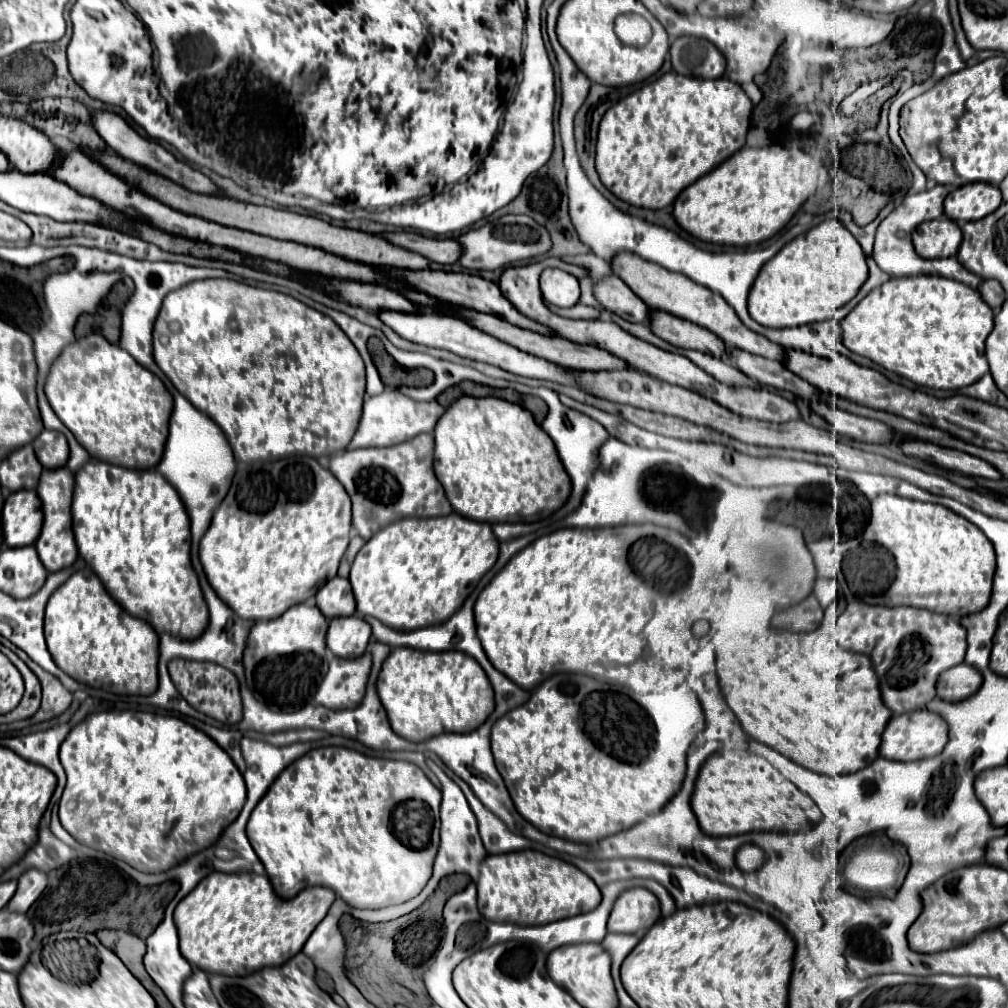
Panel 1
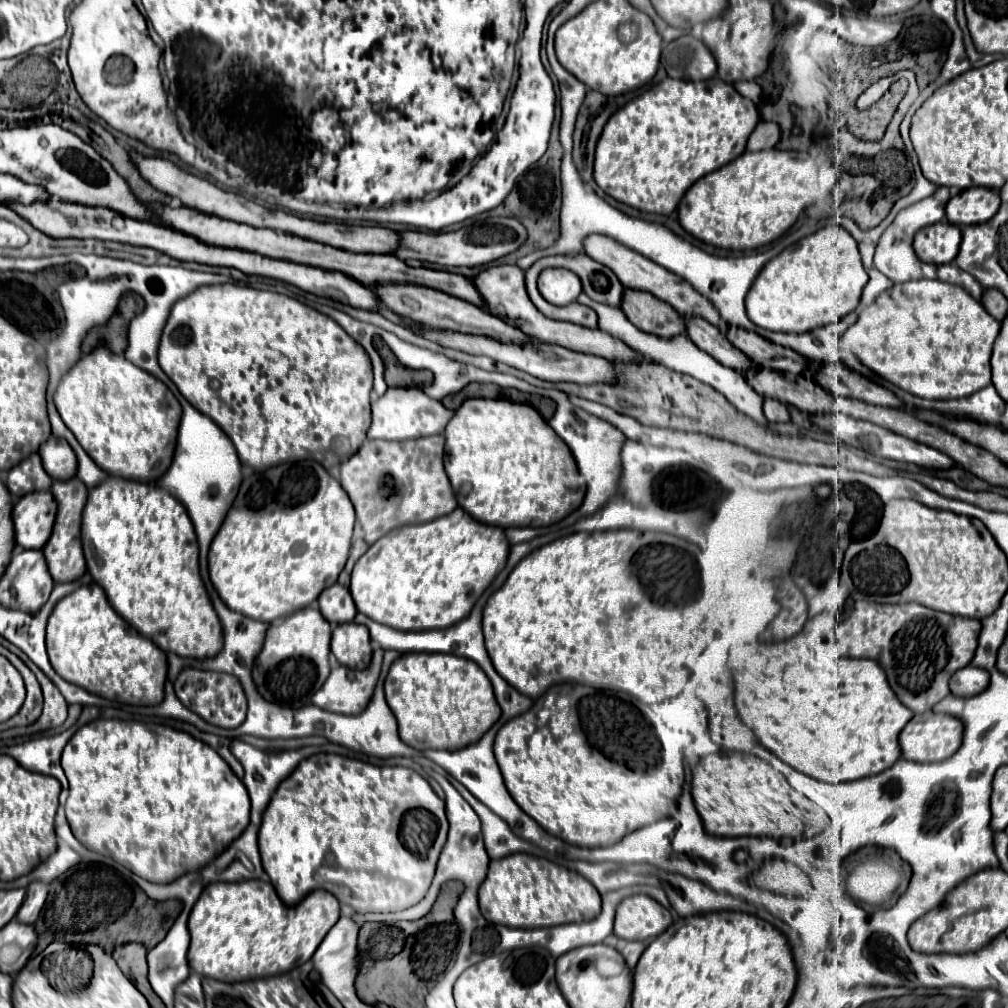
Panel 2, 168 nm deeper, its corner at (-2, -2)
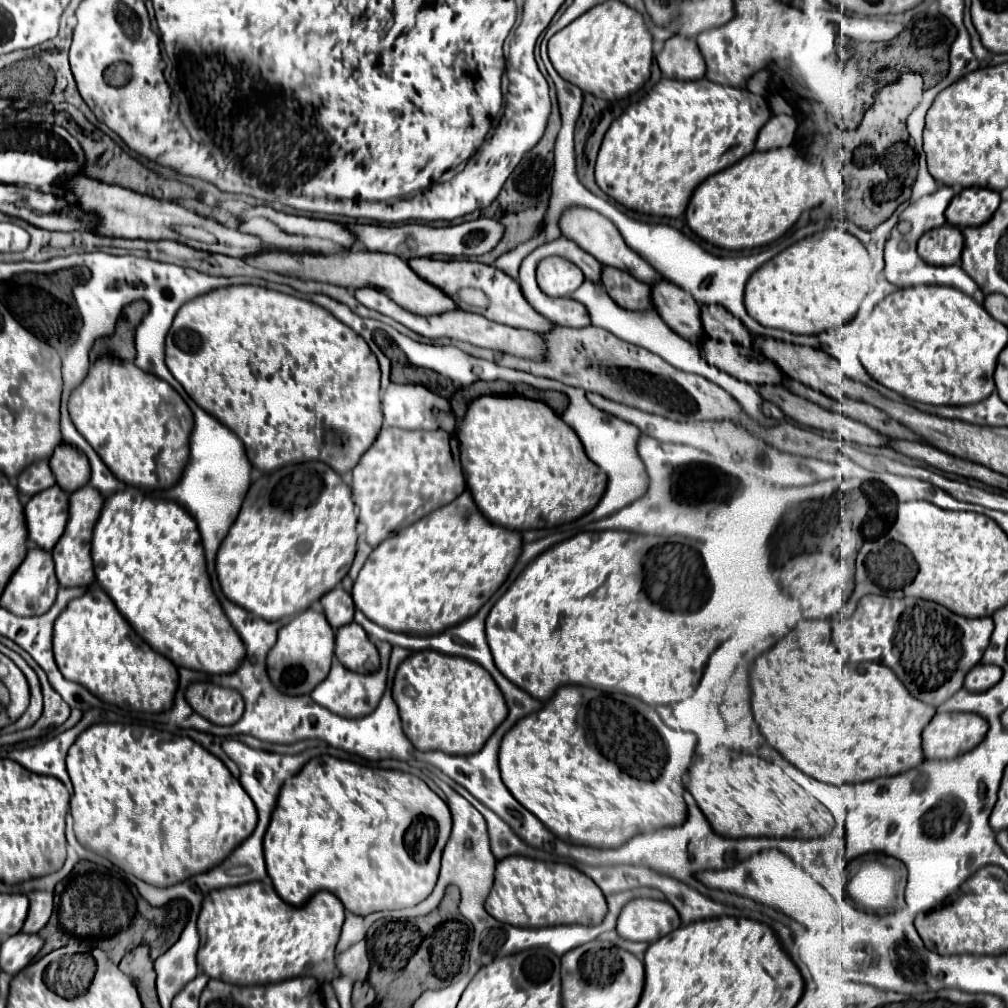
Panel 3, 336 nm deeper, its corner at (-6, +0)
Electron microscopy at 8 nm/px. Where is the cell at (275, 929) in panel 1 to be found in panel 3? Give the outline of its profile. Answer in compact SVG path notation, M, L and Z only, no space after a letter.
M265 881L215 889L205 897L197 921L201 937L197 963L211 979L233 985L263 985L303 975L329 983L337 977L335 945L343 915L345 907L329 891L319 891L307 905L293 907Z

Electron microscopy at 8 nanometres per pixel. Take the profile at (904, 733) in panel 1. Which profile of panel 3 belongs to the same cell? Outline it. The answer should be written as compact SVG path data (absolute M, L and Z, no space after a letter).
M937 713L923 731L927 759L953 759L977 747L989 723L977 713Z

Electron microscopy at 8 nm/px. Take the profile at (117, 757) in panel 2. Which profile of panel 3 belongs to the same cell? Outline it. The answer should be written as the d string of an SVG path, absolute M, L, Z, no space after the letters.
M98 723L91 725L89 729L85 729L77 737L73 747L69 749L69 753L67 753L67 771L69 771L69 777L73 781L71 815L73 815L73 823L75 823L77 841L85 849L109 859L121 871L131 873L137 879L141 879L141 881L145 881L145 883L149 883L153 887L171 887L171 885L181 883L181 881L193 877L193 875L199 875L199 873L205 873L205 871L217 867L221 861L225 861L231 855L231 851L237 845L241 845L253 833L253 829L257 825L257 809L255 809L251 797L241 787L241 783L229 773L229 769L215 755L211 755L199 743L189 741L189 737L175 737L175 735L169 735L169 733L161 733L157 729L149 729L149 727L135 724Z

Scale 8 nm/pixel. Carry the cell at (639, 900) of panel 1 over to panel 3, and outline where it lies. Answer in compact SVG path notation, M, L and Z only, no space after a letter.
M633 899L623 907L617 919L617 933L629 941L653 943L679 925L681 919L667 901Z

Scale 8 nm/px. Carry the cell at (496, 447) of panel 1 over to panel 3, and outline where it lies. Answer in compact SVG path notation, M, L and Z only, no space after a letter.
M519 395L477 397L467 409L457 437L465 481L473 491L473 499L477 507L481 507L481 513L501 527L517 531L551 529L589 513L605 493L607 475L585 455L583 445L577 441L577 433L543 401Z

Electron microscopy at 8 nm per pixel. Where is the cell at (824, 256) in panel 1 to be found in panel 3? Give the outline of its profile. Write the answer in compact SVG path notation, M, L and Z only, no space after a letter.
M825 229L787 247L761 265L745 287L745 309L763 327L817 335L851 321L869 287L871 259L847 231Z

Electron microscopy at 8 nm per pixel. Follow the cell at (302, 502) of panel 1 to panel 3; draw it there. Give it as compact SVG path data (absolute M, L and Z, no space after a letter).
M307 461L301 465L285 465L273 473L257 479L237 521L223 539L217 553L217 577L225 597L239 607L261 615L265 621L281 621L285 617L305 611L313 601L341 583L347 575L357 545L357 515L349 485L321 461Z

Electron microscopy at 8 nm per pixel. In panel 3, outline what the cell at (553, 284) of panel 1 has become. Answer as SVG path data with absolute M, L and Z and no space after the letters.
M547 257L537 265L537 283L551 297L569 297L583 281L581 269L573 267L567 259Z

